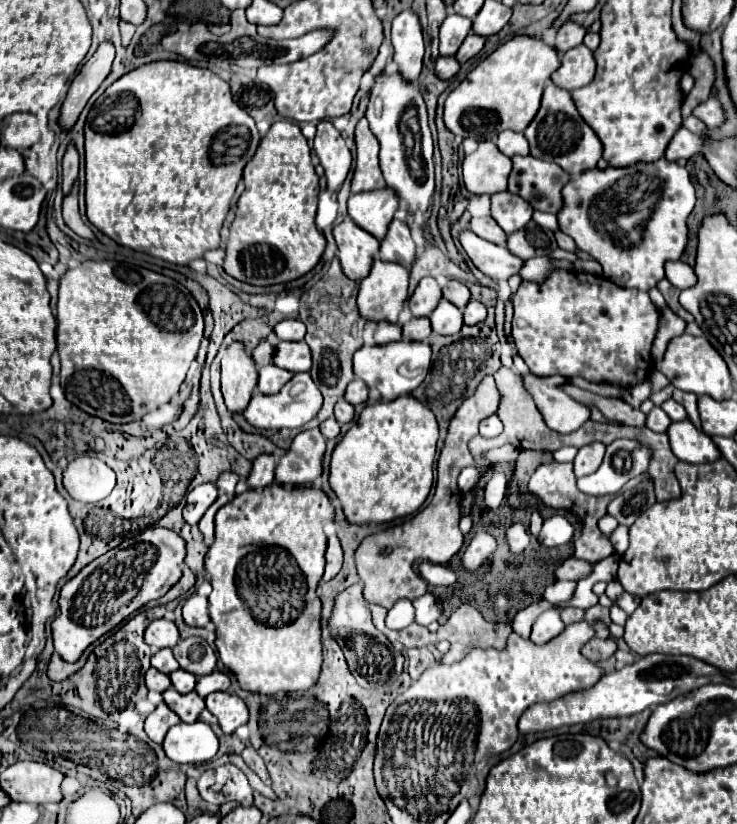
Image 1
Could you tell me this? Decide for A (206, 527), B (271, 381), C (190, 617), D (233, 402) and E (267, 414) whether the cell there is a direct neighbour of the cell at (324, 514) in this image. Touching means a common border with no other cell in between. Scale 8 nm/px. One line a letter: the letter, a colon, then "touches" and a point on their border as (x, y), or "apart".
A: touches (214, 525)
B: apart
C: touches (208, 611)
D: apart
E: apart

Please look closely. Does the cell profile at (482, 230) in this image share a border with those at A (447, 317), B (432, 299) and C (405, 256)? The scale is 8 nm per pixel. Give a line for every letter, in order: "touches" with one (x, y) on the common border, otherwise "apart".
A: apart
B: apart
C: apart

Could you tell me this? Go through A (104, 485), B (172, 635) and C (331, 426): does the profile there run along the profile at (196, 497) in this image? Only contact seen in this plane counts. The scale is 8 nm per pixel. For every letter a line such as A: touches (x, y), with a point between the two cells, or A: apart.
A: apart
B: apart
C: apart

